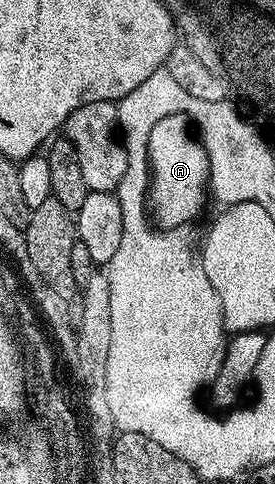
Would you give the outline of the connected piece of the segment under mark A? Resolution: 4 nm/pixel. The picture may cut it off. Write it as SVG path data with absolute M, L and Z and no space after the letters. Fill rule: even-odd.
M166 119L166 123L158 123L158 131L154 131L154 167L158 167L158 191L154 191L154 203L158 203L158 215L162 215L166 223L182 223L182 219L190 219L194 211L204 211L210 195L206 159L202 159L202 151L190 143L182 119Z

